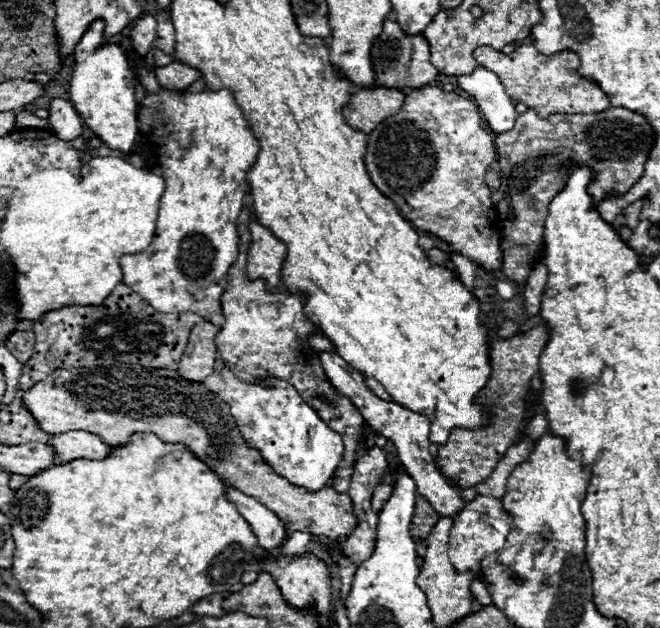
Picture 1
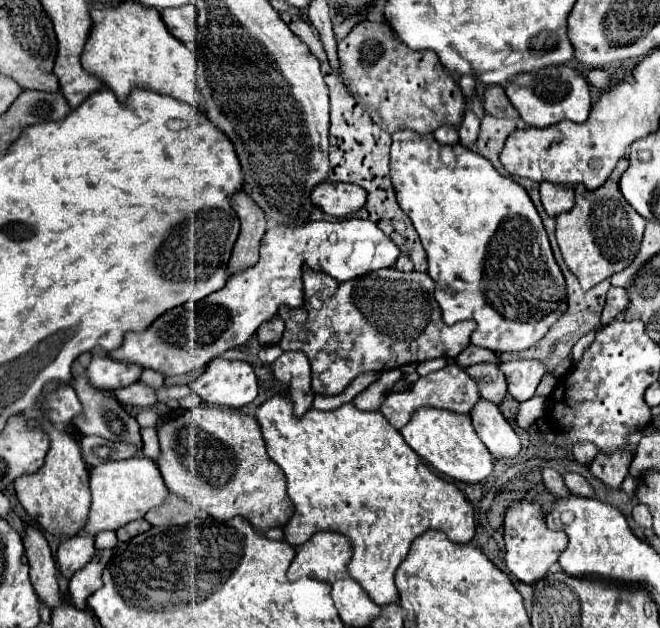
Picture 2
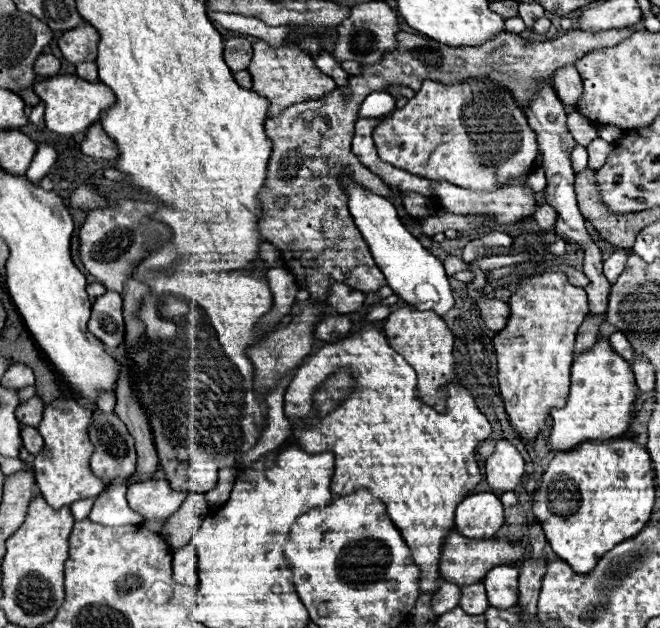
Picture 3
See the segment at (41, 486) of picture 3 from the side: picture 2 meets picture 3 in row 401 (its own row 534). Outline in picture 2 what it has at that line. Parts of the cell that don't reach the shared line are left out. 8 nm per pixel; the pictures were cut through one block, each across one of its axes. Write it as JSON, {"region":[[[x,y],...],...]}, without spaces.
{"region":[[[38,416],[28,420],[28,428],[38,428],[50,438],[50,448],[44,466],[36,474],[28,474],[14,482],[16,498],[24,510],[40,522],[48,532],[56,536],[76,536],[82,530],[90,508],[90,488],[88,488],[88,466],[82,460],[80,444],[64,430],[58,430],[48,416]]]}

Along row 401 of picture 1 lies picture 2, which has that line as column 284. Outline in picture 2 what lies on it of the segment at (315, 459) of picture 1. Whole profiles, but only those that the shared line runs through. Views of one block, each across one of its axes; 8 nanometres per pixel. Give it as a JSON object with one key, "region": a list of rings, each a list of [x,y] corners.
{"region":[[[344,218],[338,222],[326,222],[326,220],[306,222],[302,226],[286,226],[286,224],[270,226],[260,242],[260,260],[254,266],[232,274],[224,288],[212,292],[202,302],[190,302],[190,304],[182,304],[182,306],[168,310],[166,314],[158,316],[144,332],[126,332],[122,346],[108,352],[108,356],[124,364],[138,364],[142,368],[150,368],[164,376],[192,374],[200,370],[202,366],[206,366],[212,358],[224,354],[230,348],[244,344],[258,330],[262,322],[270,320],[278,312],[280,304],[286,304],[292,308],[302,306],[302,280],[300,280],[302,264],[310,264],[312,270],[326,272],[332,278],[344,282],[344,280],[362,276],[370,270],[394,266],[398,256],[400,256],[398,246],[370,220]]]}

